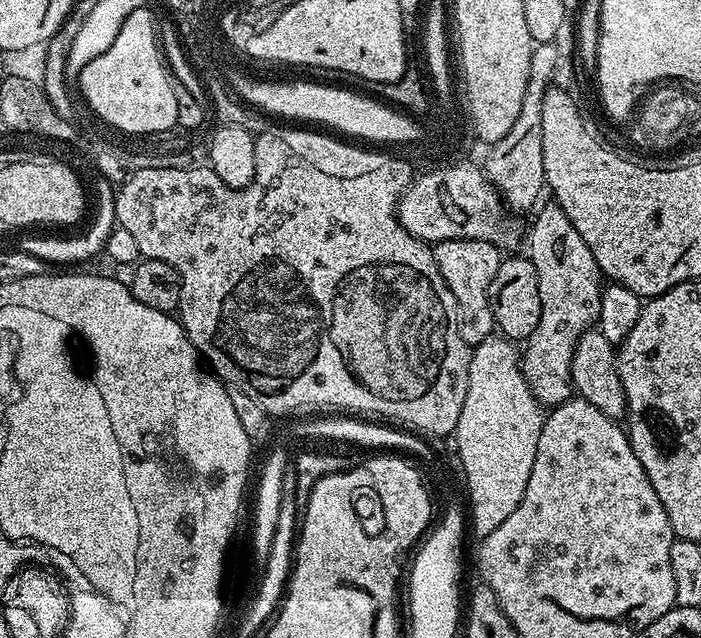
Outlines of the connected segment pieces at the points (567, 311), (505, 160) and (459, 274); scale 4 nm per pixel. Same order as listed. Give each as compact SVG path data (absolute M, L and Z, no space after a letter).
M554 202L542 208L535 213L532 229L526 232L526 255L538 274L542 314L534 334L530 334L523 345L522 371L541 405L555 406L573 395L572 351L579 336L591 329L600 315L602 273L598 262L594 262L594 254L590 254L590 246L582 242L582 234L574 230L574 222L566 218L563 210Z
M555 43L536 44L530 58L530 78L526 86L526 98L522 98L522 110L518 110L518 119L506 138L495 141L488 152L488 161L482 167L488 174L488 180L500 193L500 199L513 213L524 212L527 208L537 207L536 199L540 191L545 191L544 167L542 166L542 98L548 88L553 87L556 67L560 64L560 52Z
M454 238L435 241L434 251L438 270L450 294L454 294L456 308L460 312L458 334L462 334L462 342L475 346L481 344L483 340L493 339L497 326L494 322L494 314L490 310L488 291L490 282L494 282L494 274L498 274L498 266L502 259L501 249L488 240Z

